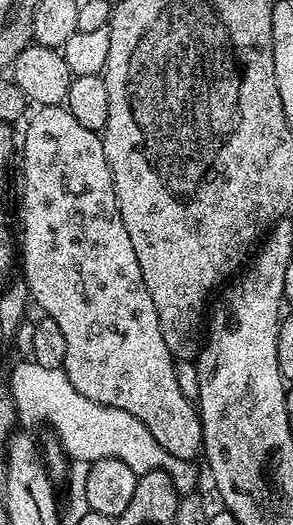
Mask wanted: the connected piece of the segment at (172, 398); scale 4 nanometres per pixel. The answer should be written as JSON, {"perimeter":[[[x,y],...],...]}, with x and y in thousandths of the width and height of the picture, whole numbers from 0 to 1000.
{"perimeter":[[[150,202],[123,208],[126,215],[113,223],[96,223],[99,238],[85,244],[85,276],[68,276],[65,282],[65,312],[72,305],[72,324],[85,331],[85,370],[78,381],[85,392],[72,400],[72,438],[85,446],[85,451],[68,451],[65,457],[65,507],[85,514],[78,520],[78,531],[85,541],[99,547],[99,560],[116,581],[130,579],[143,587],[150,600],[201,617],[201,625],[215,632],[218,650],[225,651],[225,686],[218,693],[218,705],[229,712],[229,720],[242,720],[242,735],[256,735],[256,743],[270,743],[270,750],[283,750],[283,758],[311,758],[311,766],[338,766],[352,773],[369,777],[389,777],[392,781],[420,781],[433,789],[447,789],[468,800],[471,810],[491,821],[515,827],[515,834],[529,834],[529,842],[543,842],[543,850],[556,850],[556,857],[580,861],[597,872],[614,876],[669,878],[676,870],[689,867],[700,844],[693,842],[693,819],[686,817],[686,794],[676,779],[666,775],[662,764],[642,762],[635,754],[611,743],[611,728],[597,728],[597,688],[590,676],[570,667],[570,651],[556,651],[556,629],[543,629],[543,598],[529,590],[529,575],[515,575],[515,552],[502,552],[502,545],[488,537],[488,514],[474,514],[474,491],[461,491],[461,469],[447,469],[447,453],[433,453],[433,430],[420,430],[420,415],[406,408],[406,392],[399,390],[399,366],[386,358],[386,333],[379,331],[379,316],[365,309],[365,293],[352,286],[352,270],[345,259],[328,251],[297,248],[297,240],[280,240],[259,227],[256,217],[235,213],[232,204],[198,202],[188,206],[160,206]]]}

